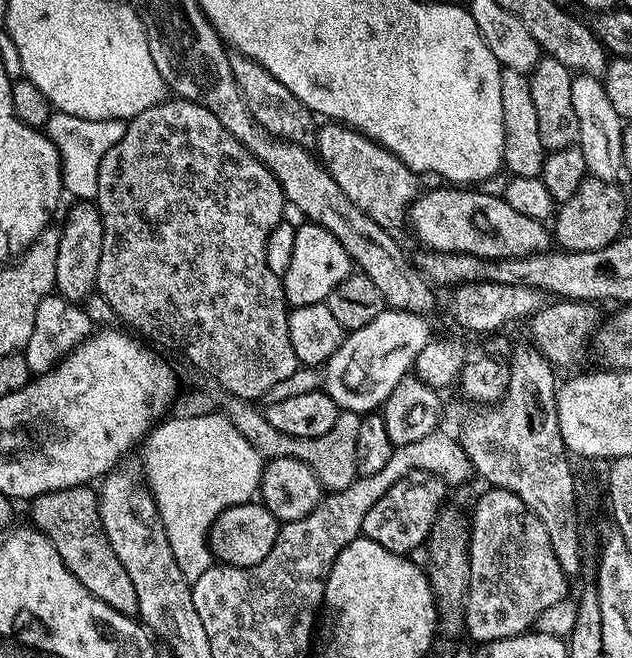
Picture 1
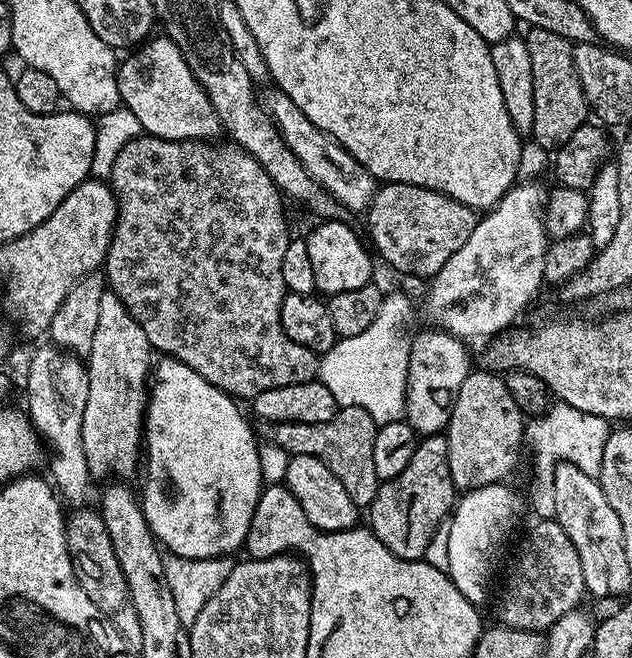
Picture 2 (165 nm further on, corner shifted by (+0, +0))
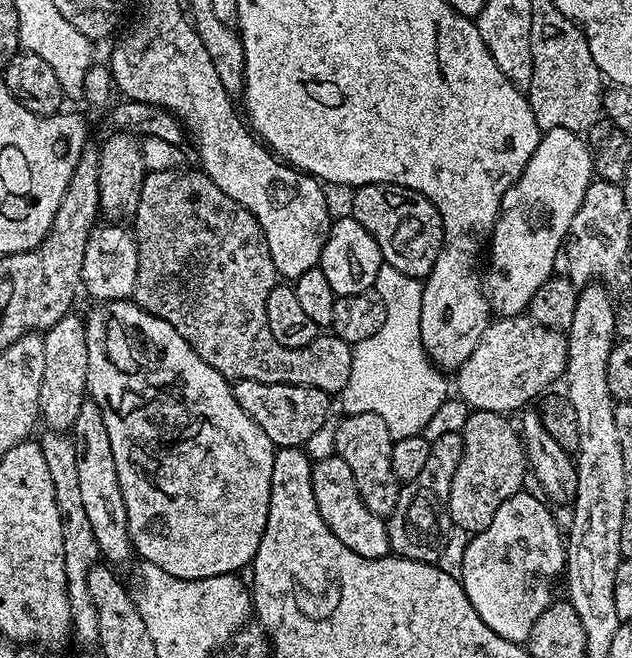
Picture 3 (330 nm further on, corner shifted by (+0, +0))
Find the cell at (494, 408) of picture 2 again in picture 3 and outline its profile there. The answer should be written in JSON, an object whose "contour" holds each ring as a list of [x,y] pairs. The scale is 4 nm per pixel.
{"contour":[[[475,410],[467,413],[468,421],[462,427],[464,445],[462,446],[462,462],[458,462],[458,470],[454,470],[454,482],[450,482],[450,518],[453,525],[461,527],[469,534],[486,530],[490,526],[494,514],[498,514],[498,506],[506,502],[514,493],[521,491],[523,474],[526,471],[526,457],[524,442],[515,423],[511,424],[509,417],[503,412],[478,412]]]}

